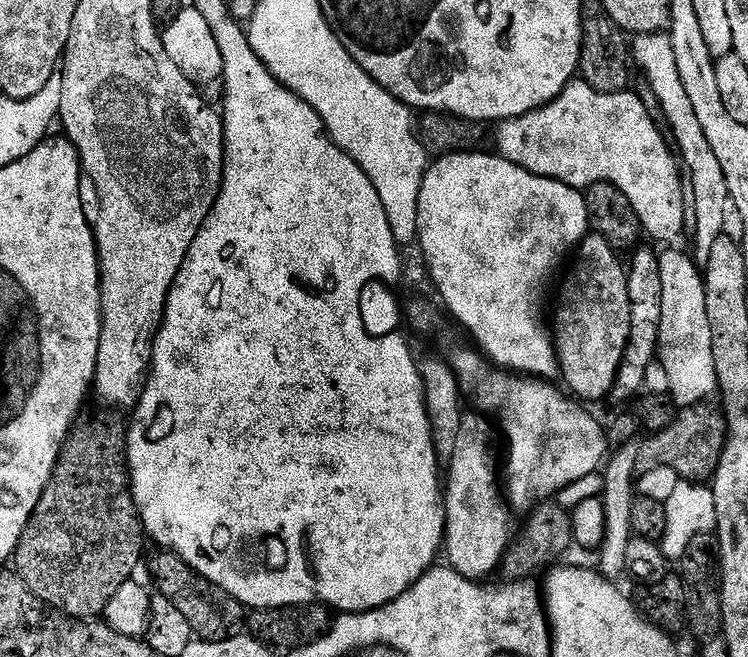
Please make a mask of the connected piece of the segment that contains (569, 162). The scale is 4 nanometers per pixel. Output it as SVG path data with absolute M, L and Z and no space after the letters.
M573 79L571 84L568 84L563 90L560 97L557 100L552 100L546 106L541 108L535 108L530 114L522 114L518 118L510 118L509 120L499 121L497 132L494 132L494 144L498 147L499 155L504 159L514 162L518 166L522 166L526 170L530 170L534 174L539 176L548 176L552 180L560 180L563 184L570 185L571 188L579 188L586 190L592 184L597 184L600 180L610 182L614 186L618 186L618 190L622 190L622 194L626 194L626 198L630 198L630 206L634 206L634 210L638 214L640 219L640 227L645 233L648 232L656 240L661 240L664 246L671 245L674 240L678 239L680 235L686 231L686 225L684 223L684 210L686 207L686 201L684 201L684 190L686 194L686 184L683 180L680 181L680 170L682 172L681 165L678 163L677 153L674 151L673 145L670 143L669 137L663 136L660 133L660 128L656 125L654 117L648 113L648 108L639 100L634 94L635 91L629 90L627 92L615 92L614 94L606 94L605 92L599 92L594 90L589 84L585 84L583 79Z

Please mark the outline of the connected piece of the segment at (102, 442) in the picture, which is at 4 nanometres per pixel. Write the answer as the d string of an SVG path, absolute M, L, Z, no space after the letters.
M114 412L105 413L95 420L94 426L82 426L80 424L73 427L69 433L59 454L59 460L57 460L55 468L52 471L51 479L47 482L47 486L38 500L38 506L35 507L30 522L27 523L25 530L22 532L22 538L19 539L19 544L12 559L16 575L22 578L22 582L26 583L32 596L36 597L37 601L45 607L49 609L52 607L70 616L68 618L72 620L97 619L101 617L110 599L118 592L118 588L124 585L126 581L135 577L136 573L134 572L137 570L139 564L141 567L144 556L144 553L142 554L145 540L143 524L137 513L136 503L133 500L130 477L128 475L127 427L125 421L122 422L121 418L118 417L121 415Z

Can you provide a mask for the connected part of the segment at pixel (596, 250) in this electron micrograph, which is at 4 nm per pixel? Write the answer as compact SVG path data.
M603 234L585 236L571 257L572 269L556 304L554 343L558 372L568 383L567 391L580 402L600 400L611 393L630 336L628 274L616 256L617 249Z

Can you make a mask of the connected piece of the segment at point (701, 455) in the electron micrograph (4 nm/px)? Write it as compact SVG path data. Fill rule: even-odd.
M706 407L681 408L677 411L674 422L666 426L666 430L651 433L647 437L649 440L645 439L638 450L637 473L658 470L658 466L666 466L674 470L681 480L711 481L723 456L728 422L724 419L723 411L719 407Z

